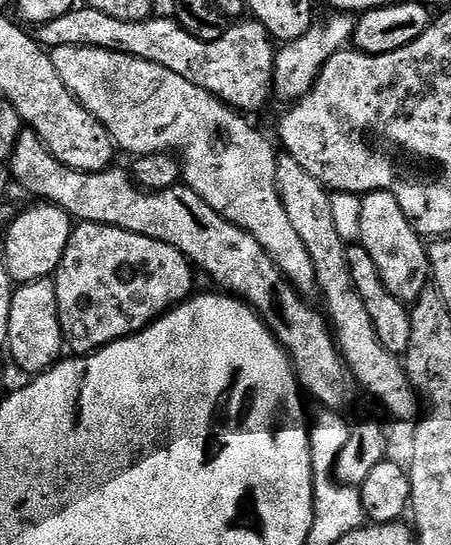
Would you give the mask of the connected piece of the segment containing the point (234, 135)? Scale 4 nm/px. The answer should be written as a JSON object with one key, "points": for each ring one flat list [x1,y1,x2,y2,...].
{"points":[[58,47,50,56,62,83,107,131,113,146,121,145,131,155,175,151,182,158,183,184,214,207,218,215,254,235,301,294,315,290,314,263,310,263,310,253,290,227,276,191,277,152,247,116,229,109,182,75,141,57,90,47]]}

